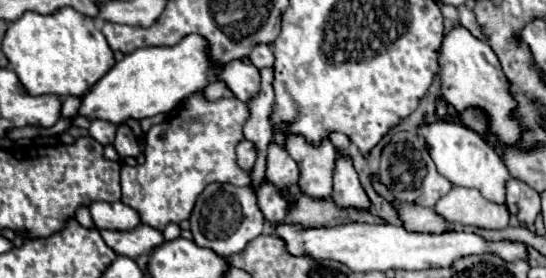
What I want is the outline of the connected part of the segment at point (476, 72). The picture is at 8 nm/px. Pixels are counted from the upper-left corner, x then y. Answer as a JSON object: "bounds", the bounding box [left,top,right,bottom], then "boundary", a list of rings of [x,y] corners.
{"bounds":[439,25,523,145],"boundary":[[[455,25],[451,31],[443,35],[441,47],[439,47],[439,79],[441,79],[441,95],[443,99],[453,105],[457,111],[467,109],[467,105],[479,105],[485,109],[491,121],[491,131],[499,137],[505,145],[517,145],[521,141],[523,129],[519,129],[519,121],[515,121],[515,101],[511,101],[511,95],[507,93],[507,79],[503,77],[503,71],[499,69],[499,59],[495,57],[493,49],[483,43],[481,39],[473,37],[469,29],[463,25]]]}

